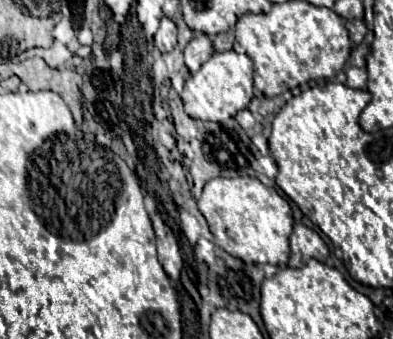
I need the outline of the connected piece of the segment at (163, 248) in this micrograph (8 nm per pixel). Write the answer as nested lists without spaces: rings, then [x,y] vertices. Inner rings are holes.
[[[152,214],[152,224],[154,224],[154,232],[156,232],[156,246],[158,246],[158,258],[160,264],[164,268],[164,272],[168,274],[170,280],[178,280],[180,278],[180,270],[182,270],[182,256],[180,256],[180,248],[178,242],[172,234],[172,230],[164,224],[164,220],[160,218],[160,214]]]

